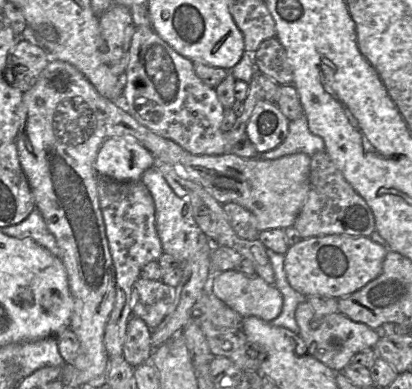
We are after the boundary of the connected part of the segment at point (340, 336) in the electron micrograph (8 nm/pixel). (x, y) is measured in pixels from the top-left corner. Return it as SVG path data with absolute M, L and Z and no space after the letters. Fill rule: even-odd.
M302 300L298 304L295 320L299 326L299 336L304 341L308 353L335 372L341 372L355 354L374 349L379 340L375 329L355 322L341 313L317 316L306 300Z

